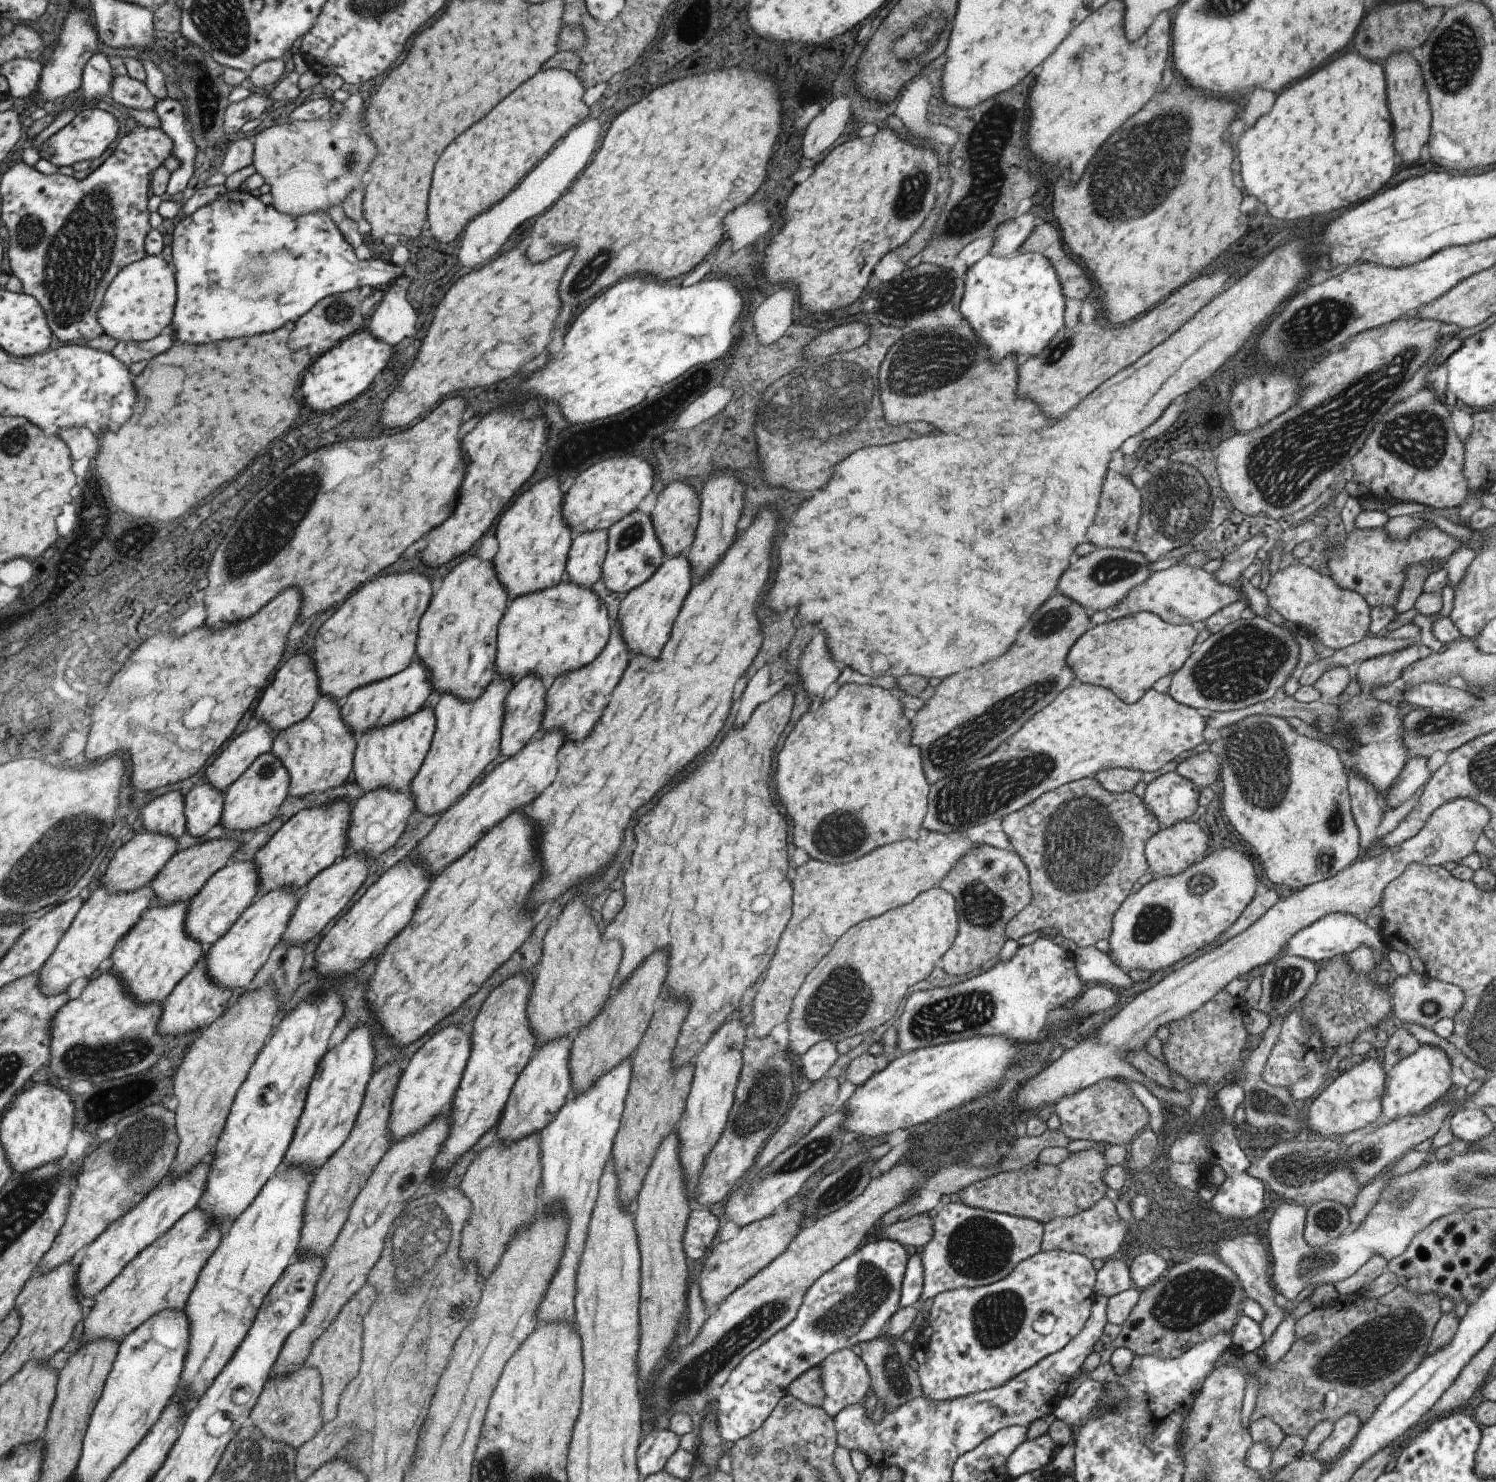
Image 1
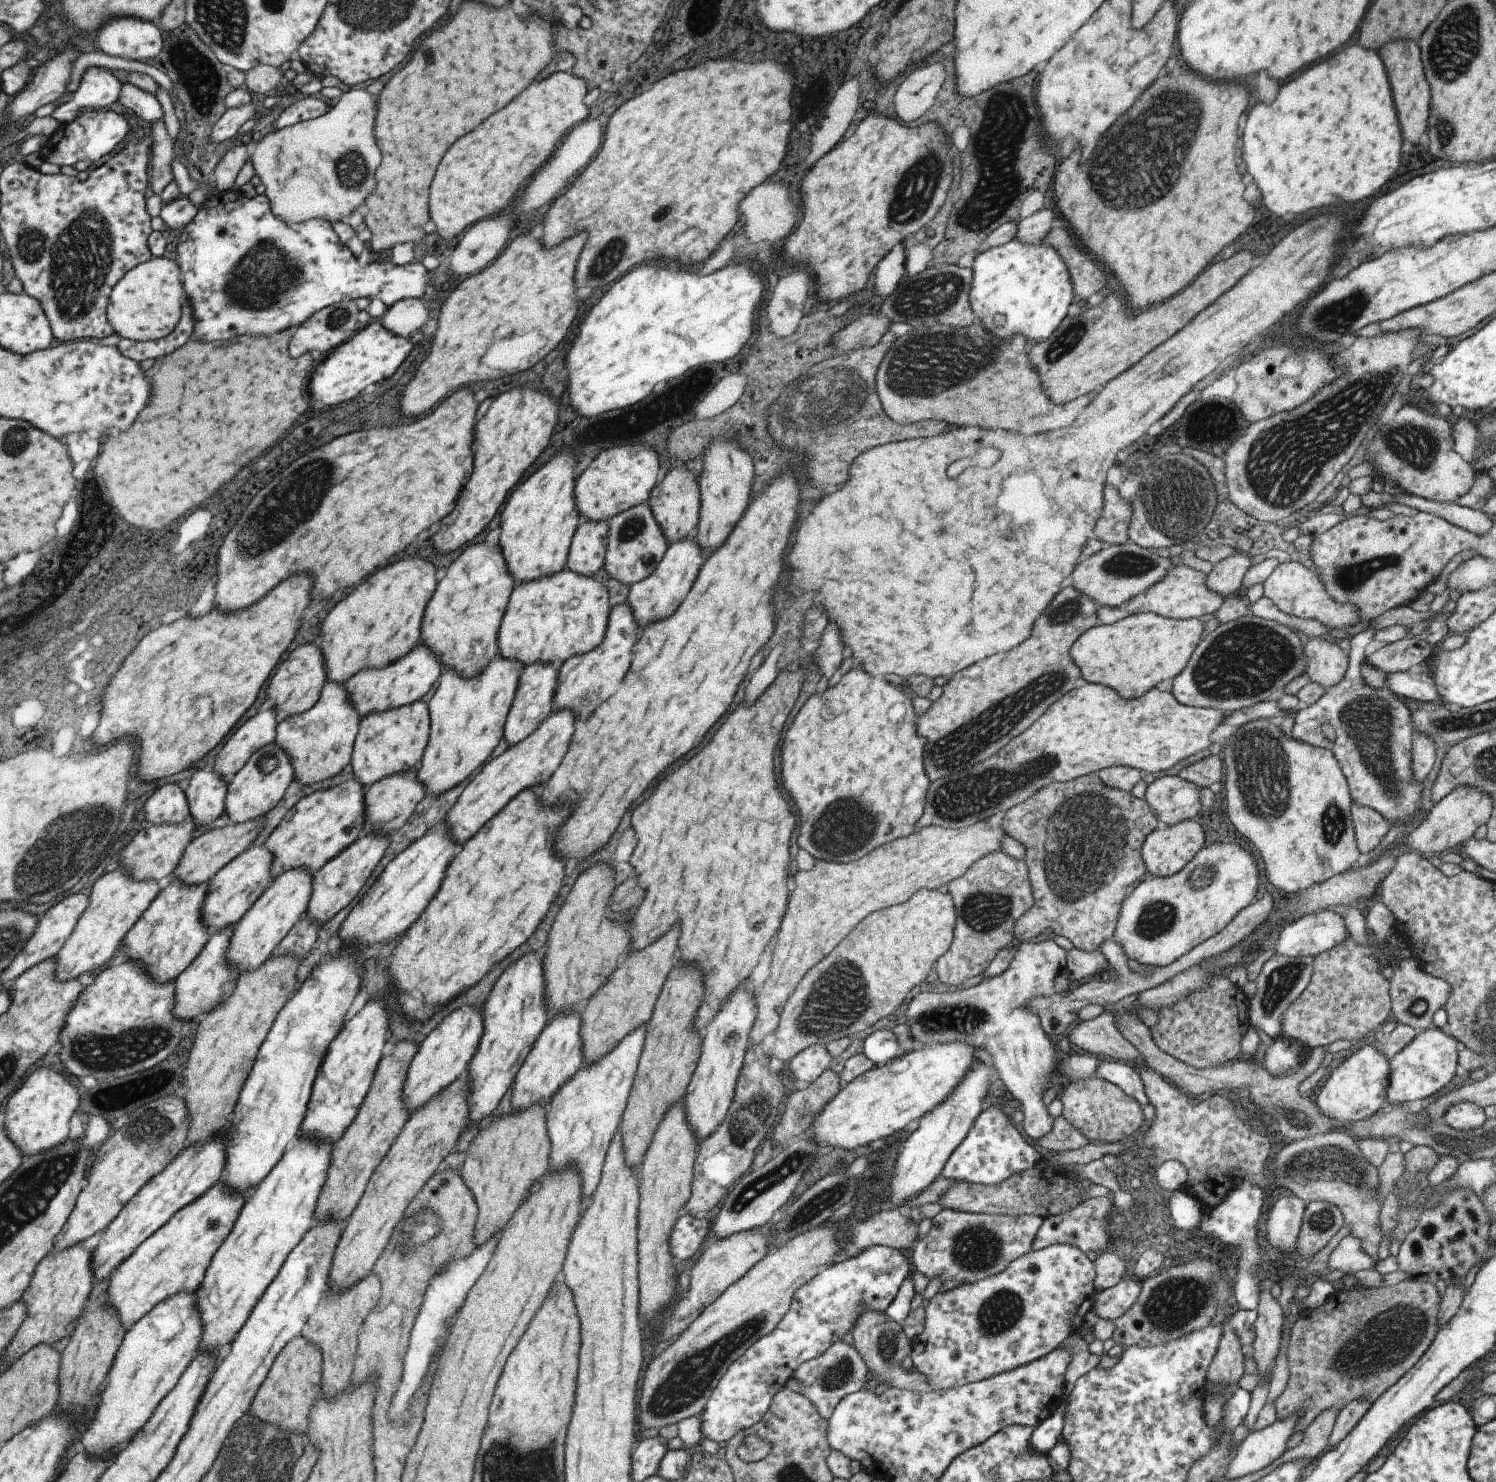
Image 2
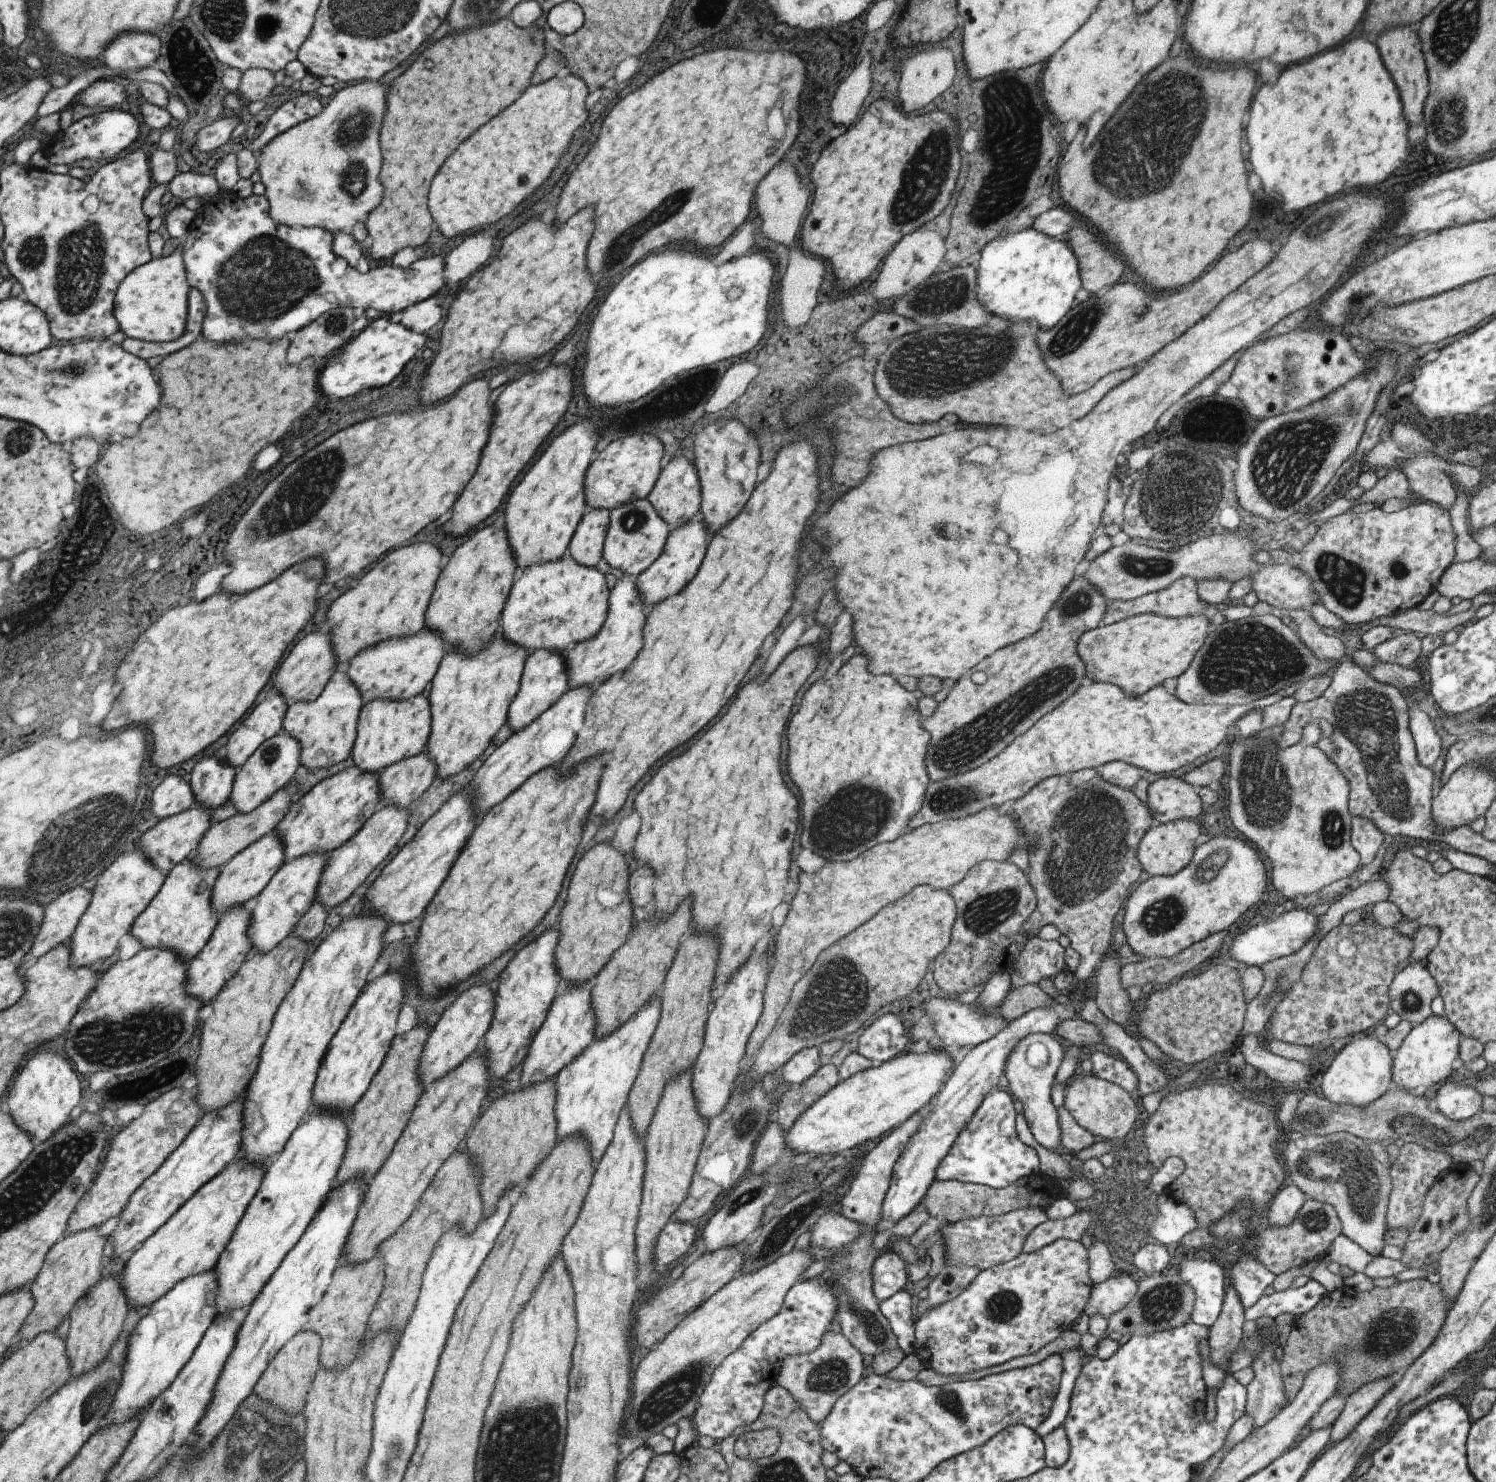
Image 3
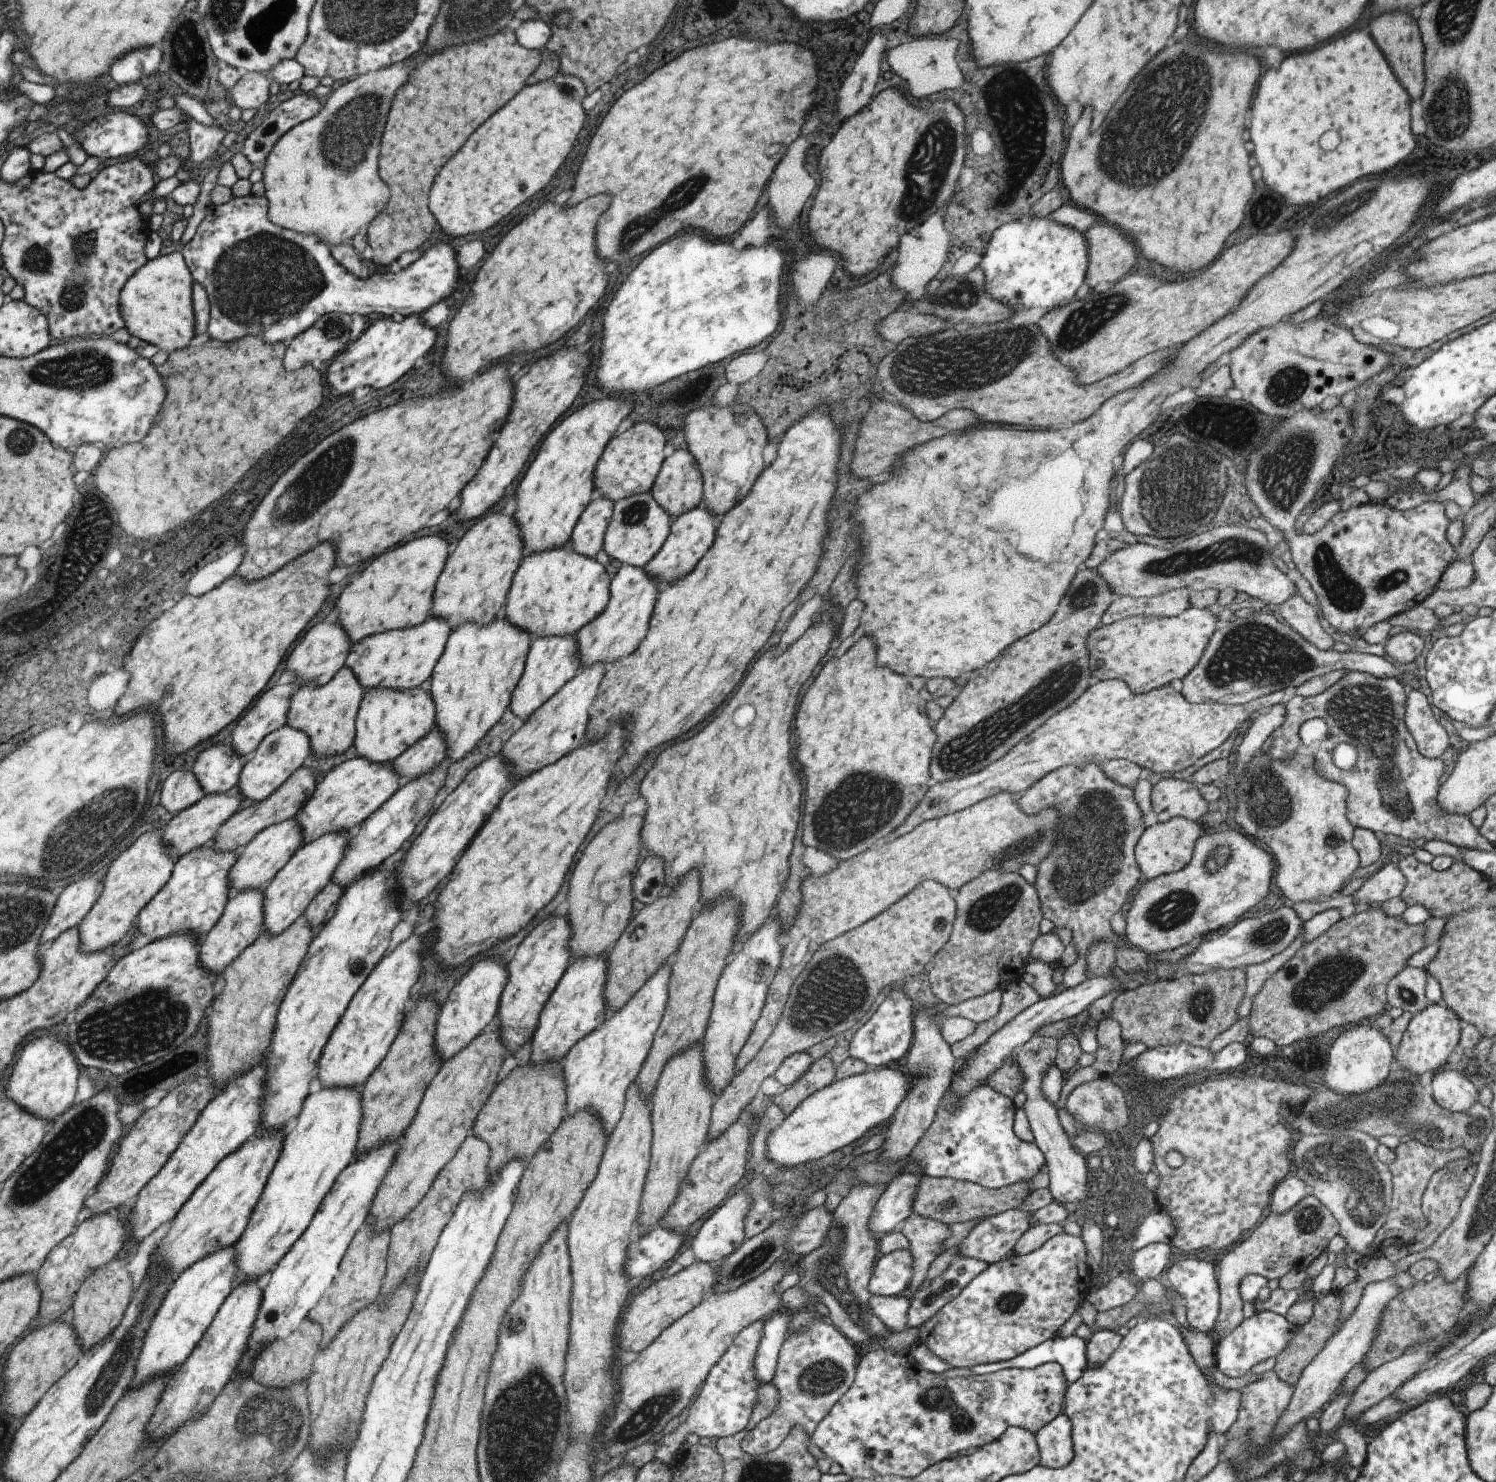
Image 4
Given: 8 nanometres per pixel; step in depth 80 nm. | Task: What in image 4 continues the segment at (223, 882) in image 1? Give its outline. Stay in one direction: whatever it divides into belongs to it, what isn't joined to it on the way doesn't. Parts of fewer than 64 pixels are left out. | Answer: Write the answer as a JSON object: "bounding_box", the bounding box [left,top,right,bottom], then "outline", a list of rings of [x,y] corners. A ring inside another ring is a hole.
{"bounding_box":[229,816,304,895],"outline":[[[296,816],[262,830],[247,846],[237,850],[236,865],[233,865],[229,875],[231,894],[236,895],[251,889],[264,890],[303,846],[303,839],[304,834]]]}

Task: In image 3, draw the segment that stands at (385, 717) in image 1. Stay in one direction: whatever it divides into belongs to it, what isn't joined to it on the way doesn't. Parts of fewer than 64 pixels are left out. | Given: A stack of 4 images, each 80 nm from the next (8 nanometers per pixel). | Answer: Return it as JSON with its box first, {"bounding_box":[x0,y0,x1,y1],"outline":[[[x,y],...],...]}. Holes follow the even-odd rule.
{"bounding_box":[343,628,447,704],"outline":[[[423,628],[415,634],[407,634],[403,638],[385,638],[385,642],[377,642],[361,650],[344,666],[343,672],[356,684],[363,698],[363,704],[375,698],[386,700],[407,700],[423,692],[423,689],[433,678],[443,654],[447,650],[446,643],[439,634]]]}

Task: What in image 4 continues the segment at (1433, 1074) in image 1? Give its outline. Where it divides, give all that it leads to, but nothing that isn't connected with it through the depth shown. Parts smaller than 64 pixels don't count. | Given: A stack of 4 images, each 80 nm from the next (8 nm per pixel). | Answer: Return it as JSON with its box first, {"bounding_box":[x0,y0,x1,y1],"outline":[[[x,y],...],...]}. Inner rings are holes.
{"bounding_box":[1393,1002,1461,1078],"outline":[[[1432,1002],[1416,1015],[1412,1016],[1405,1032],[1402,1034],[1393,1059],[1397,1064],[1410,1074],[1415,1074],[1419,1078],[1425,1072],[1431,1072],[1432,1075],[1441,1068],[1449,1068],[1447,1058],[1449,1054],[1458,1049],[1458,1038],[1460,1035],[1461,1021],[1447,1010],[1441,1002],[1433,1004]]]}

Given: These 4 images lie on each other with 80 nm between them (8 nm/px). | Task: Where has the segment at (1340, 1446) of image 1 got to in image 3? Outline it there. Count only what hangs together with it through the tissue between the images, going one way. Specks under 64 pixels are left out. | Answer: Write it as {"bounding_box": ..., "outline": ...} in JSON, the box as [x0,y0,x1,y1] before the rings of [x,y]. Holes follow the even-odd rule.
{"bounding_box":[1331,1374,1398,1443],"outline":[[[1389,1374],[1373,1382],[1367,1382],[1359,1390],[1351,1392],[1345,1399],[1343,1409],[1331,1425],[1331,1442],[1339,1443],[1343,1438],[1347,1438],[1355,1430],[1355,1426],[1373,1410],[1373,1406],[1377,1406],[1377,1402],[1387,1394],[1387,1390],[1393,1386],[1397,1377],[1398,1375],[1393,1377]]]}

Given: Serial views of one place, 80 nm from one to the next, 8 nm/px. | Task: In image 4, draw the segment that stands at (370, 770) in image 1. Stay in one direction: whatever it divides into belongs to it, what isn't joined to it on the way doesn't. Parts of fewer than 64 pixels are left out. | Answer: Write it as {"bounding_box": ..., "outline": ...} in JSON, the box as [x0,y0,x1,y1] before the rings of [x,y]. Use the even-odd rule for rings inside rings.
{"bounding_box":[353,687,434,763],"outline":[[[421,687],[411,691],[369,689],[356,714],[353,744],[358,756],[367,763],[390,763],[434,726],[434,704],[430,694],[423,692]]]}

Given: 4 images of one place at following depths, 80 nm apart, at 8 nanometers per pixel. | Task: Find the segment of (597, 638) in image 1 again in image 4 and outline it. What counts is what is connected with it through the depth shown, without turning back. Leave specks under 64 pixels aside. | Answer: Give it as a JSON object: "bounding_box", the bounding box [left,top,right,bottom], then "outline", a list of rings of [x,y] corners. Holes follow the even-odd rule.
{"bounding_box":[503,544,610,639],"outline":[[[565,544],[563,547],[559,547],[553,550],[540,551],[539,553],[527,554],[525,558],[520,562],[520,565],[516,568],[514,575],[512,576],[511,586],[508,588],[506,597],[507,604],[503,606],[504,619],[515,628],[525,631],[531,639],[537,639],[539,637],[569,637],[573,636],[579,629],[582,629],[588,622],[591,622],[599,613],[605,608],[608,601],[608,586],[610,583],[610,576],[605,572],[605,569],[594,558],[590,559],[582,557],[580,554],[574,553],[569,544]]]}

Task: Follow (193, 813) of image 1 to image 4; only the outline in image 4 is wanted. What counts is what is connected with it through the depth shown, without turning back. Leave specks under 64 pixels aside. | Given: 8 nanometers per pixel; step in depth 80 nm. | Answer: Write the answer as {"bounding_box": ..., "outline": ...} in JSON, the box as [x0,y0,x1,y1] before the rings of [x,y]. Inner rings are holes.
{"bounding_box":[192,746,246,795],"outline":[[[212,746],[197,756],[192,771],[206,795],[228,793],[238,786],[246,760],[232,746]]]}

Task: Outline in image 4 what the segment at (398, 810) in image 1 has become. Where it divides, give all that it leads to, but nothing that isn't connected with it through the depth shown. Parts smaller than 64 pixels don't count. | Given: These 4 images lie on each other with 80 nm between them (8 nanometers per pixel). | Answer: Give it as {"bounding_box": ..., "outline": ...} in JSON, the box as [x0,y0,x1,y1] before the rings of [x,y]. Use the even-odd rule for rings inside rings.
{"bounding_box":[389,725,446,787],"outline":[[[436,725],[422,739],[416,742],[415,745],[405,749],[395,760],[389,764],[392,770],[396,773],[399,780],[399,787],[405,782],[415,781],[424,775],[430,775],[438,765],[446,758],[446,746],[442,735],[438,732]]]}

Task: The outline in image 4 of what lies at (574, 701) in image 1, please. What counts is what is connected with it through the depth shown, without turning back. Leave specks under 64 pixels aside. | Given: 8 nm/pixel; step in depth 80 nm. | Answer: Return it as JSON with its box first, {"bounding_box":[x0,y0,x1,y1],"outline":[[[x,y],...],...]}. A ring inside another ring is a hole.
{"bounding_box":[573,565,659,669],"outline":[[[620,565],[610,578],[605,608],[599,616],[573,634],[580,668],[585,669],[596,663],[607,663],[609,666],[628,657],[645,638],[652,606],[659,590],[659,582],[649,577],[644,568]]]}

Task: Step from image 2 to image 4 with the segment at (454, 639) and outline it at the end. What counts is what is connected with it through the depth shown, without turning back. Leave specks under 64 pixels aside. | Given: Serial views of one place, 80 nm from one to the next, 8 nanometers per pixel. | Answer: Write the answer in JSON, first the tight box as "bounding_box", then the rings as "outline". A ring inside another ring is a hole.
{"bounding_box":[429,514,523,630],"outline":[[[489,514],[475,522],[475,526],[471,526],[457,542],[455,550],[449,554],[443,566],[443,572],[437,578],[429,616],[443,618],[451,630],[463,623],[487,626],[499,614],[512,576],[523,556],[518,526],[512,515]]]}

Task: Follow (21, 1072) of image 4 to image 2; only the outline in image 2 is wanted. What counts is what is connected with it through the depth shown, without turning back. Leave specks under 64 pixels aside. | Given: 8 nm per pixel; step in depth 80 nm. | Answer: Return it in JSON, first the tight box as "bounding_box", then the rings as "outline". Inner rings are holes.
{"bounding_box":[5,1066,81,1158],"outline":[[[39,1066],[23,1080],[19,1090],[9,1100],[5,1112],[5,1126],[9,1130],[7,1134],[9,1138],[13,1138],[26,1158],[47,1152],[69,1140],[69,1122],[81,1106],[81,1096],[73,1085],[75,1082],[70,1082],[71,1078],[68,1076],[65,1078],[64,1073],[66,1072],[55,1072],[50,1067]]]}

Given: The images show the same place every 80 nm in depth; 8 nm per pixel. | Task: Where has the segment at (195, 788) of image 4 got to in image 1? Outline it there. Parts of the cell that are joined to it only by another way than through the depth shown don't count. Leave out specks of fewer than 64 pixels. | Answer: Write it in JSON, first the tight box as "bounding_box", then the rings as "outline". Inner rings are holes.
{"bounding_box":[142,791,188,838],"outline":[[[172,791],[153,799],[142,811],[145,830],[181,838],[188,832],[185,807],[187,800],[181,791]]]}

